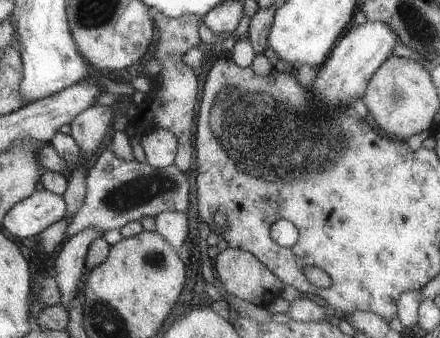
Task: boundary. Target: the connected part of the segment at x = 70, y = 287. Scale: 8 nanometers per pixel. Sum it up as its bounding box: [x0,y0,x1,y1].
[55,228,103,310]

